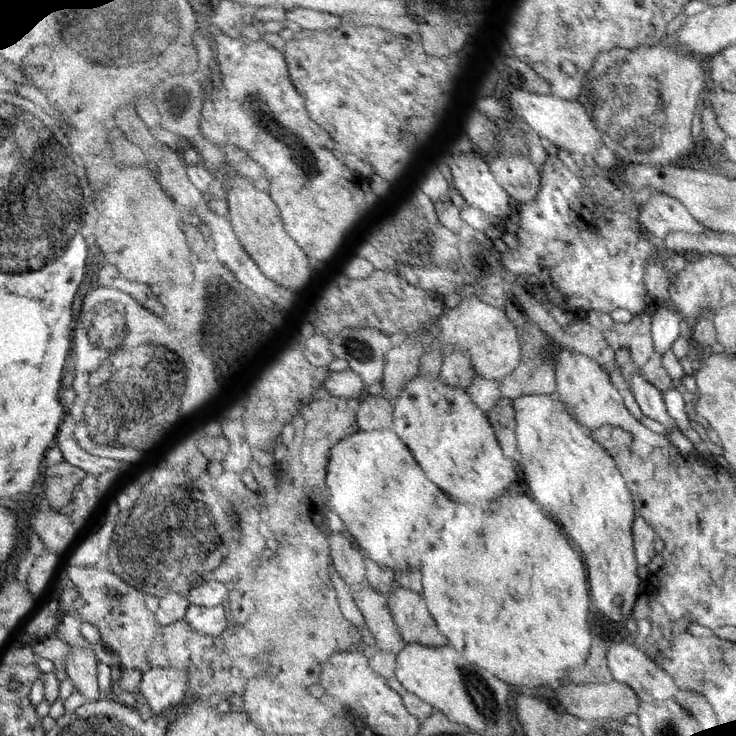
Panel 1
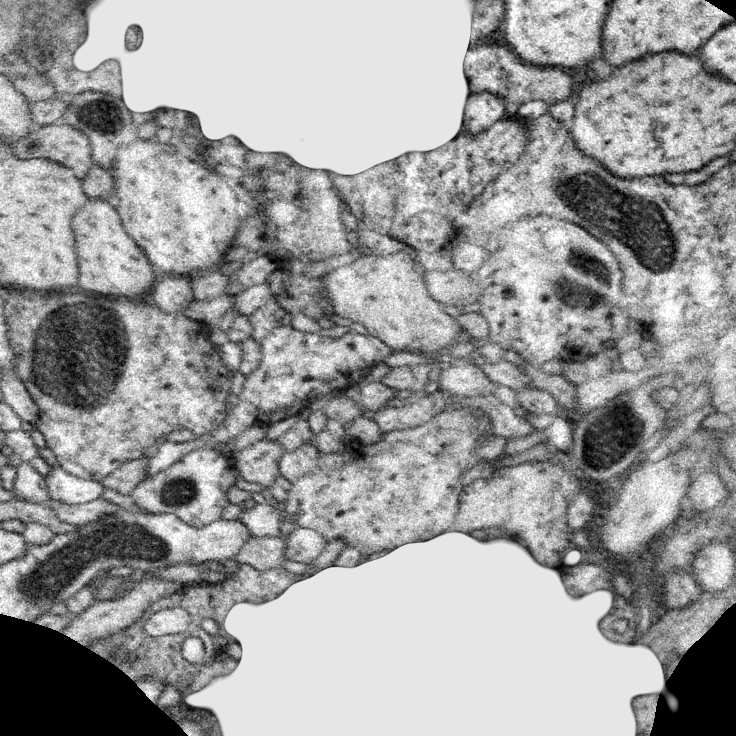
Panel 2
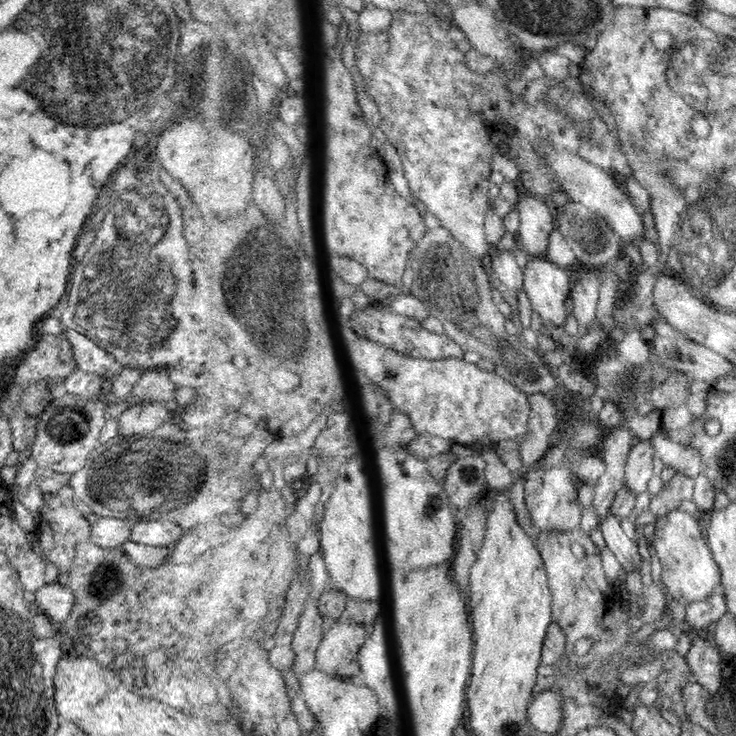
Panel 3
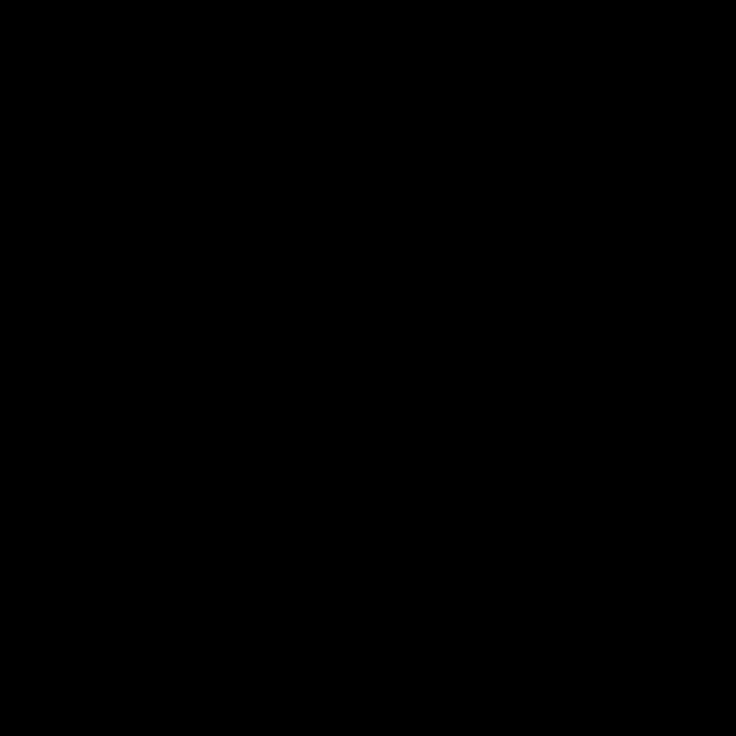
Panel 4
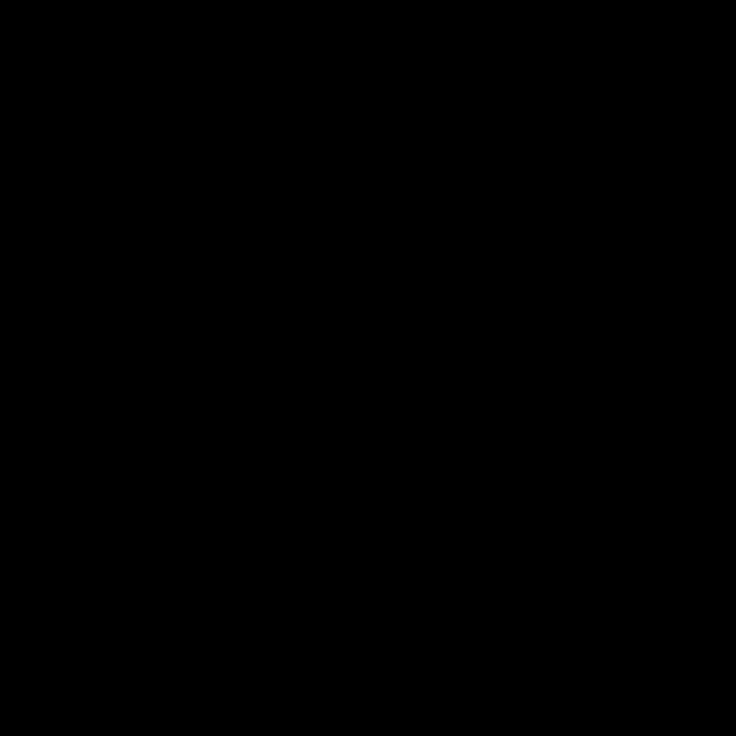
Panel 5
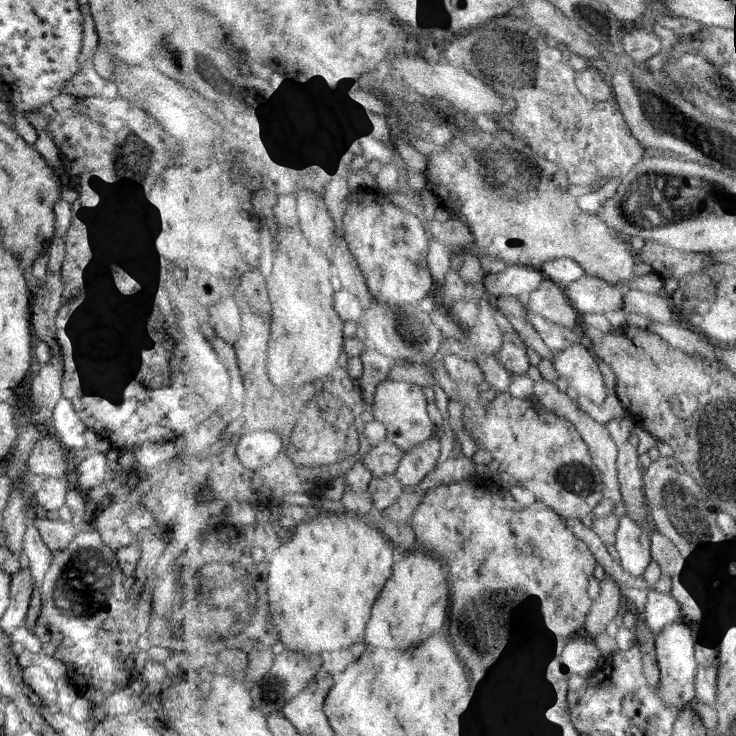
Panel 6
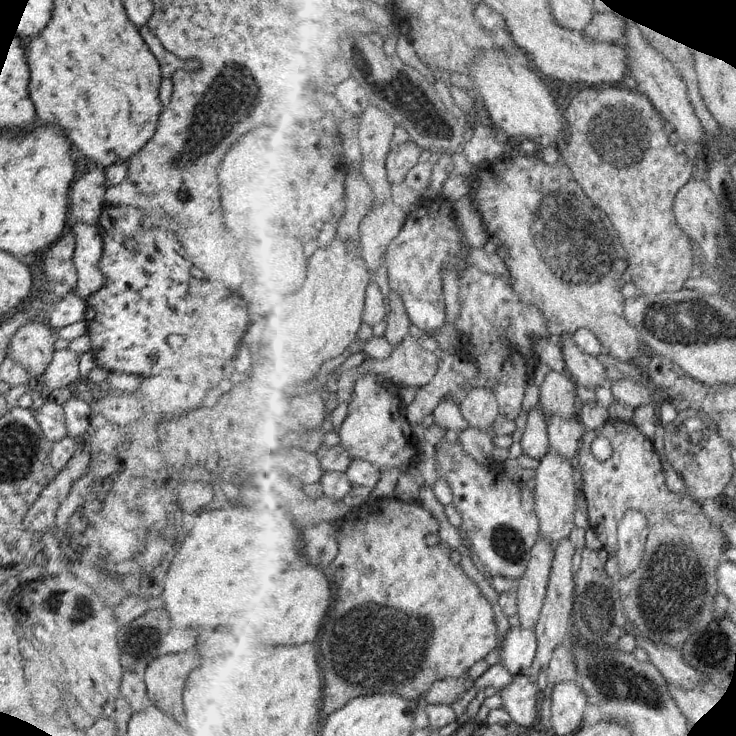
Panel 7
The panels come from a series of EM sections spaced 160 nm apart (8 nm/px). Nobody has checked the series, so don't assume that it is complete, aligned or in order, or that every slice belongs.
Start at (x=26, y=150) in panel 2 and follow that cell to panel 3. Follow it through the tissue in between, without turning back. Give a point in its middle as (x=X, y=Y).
(x=340, y=648)

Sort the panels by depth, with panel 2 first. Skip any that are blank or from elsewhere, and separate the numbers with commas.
2, 7, 6, 3, 1

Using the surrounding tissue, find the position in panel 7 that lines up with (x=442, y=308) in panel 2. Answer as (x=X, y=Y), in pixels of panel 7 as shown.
(x=303, y=288)

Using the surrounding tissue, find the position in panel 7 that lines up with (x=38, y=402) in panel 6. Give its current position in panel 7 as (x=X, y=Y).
(x=53, y=271)

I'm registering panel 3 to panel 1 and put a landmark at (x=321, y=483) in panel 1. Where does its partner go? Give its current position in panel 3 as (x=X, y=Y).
(x=327, y=479)

